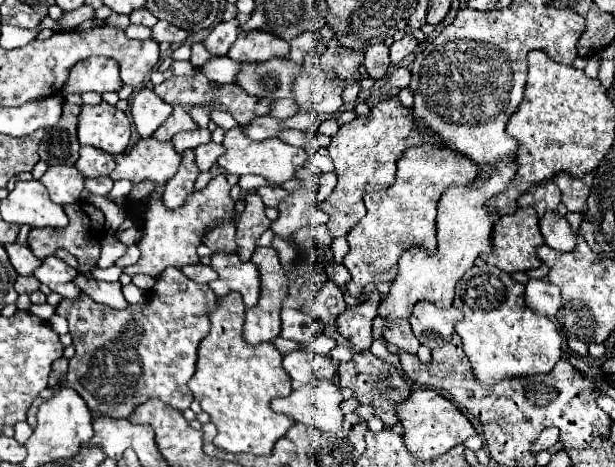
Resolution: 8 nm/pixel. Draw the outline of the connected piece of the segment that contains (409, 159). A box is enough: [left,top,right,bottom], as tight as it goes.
[343,145,477,297]

